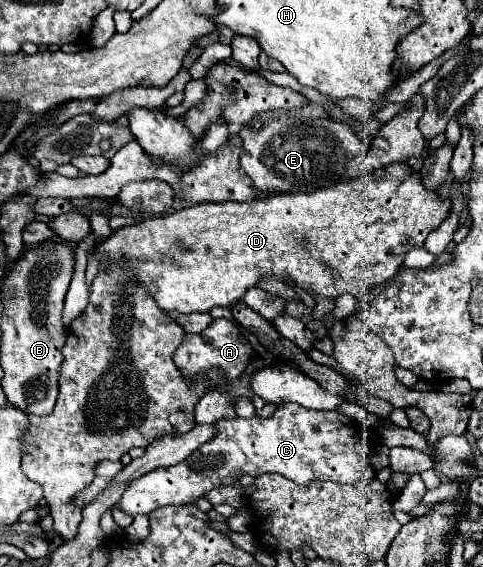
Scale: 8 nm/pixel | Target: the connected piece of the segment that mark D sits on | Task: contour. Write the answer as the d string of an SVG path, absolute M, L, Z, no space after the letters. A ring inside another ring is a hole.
M390 163L388 167L383 167L364 175L364 177L358 177L344 181L344 183L336 183L328 189L318 189L314 193L284 193L284 195L266 195L266 197L260 197L260 199L254 199L250 203L238 203L238 201L224 201L224 203L200 203L200 205L192 205L188 209L182 209L182 211L176 211L176 213L170 213L166 217L154 217L154 219L146 219L142 221L140 225L128 225L128 227L122 227L118 231L114 231L104 243L98 243L96 247L96 257L100 259L102 253L106 253L108 259L130 259L134 261L132 265L138 265L134 269L134 275L140 283L146 283L144 287L150 289L150 293L154 295L156 303L160 309L164 311L178 311L178 313L204 313L204 311L210 311L212 307L230 307L234 305L236 301L240 301L244 297L244 291L248 287L254 287L258 283L258 279L262 275L274 275L278 279L284 279L284 277L290 277L294 283L298 283L302 289L306 291L314 291L322 297L328 297L328 299L336 299L338 295L342 293L352 293L358 300L364 301L364 307L366 307L366 289L364 287L370 287L370 285L380 285L382 281L390 279L398 269L400 265L404 263L404 255L408 253L408 249L412 247L418 247L418 245L424 245L426 237L430 231L434 231L446 217L448 217L448 209L450 209L450 201L442 201L440 195L436 191L426 191L424 185L422 185L422 179L418 177L420 173L416 169L412 169L410 165L402 165L402 163ZM300 239L306 239L304 245L300 245L298 241ZM178 245L184 245L188 249L188 253L182 253L178 251Z

